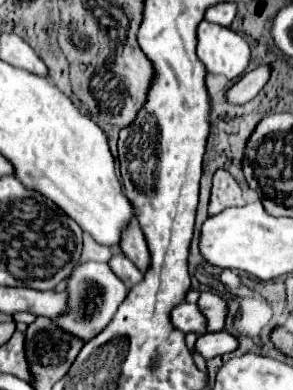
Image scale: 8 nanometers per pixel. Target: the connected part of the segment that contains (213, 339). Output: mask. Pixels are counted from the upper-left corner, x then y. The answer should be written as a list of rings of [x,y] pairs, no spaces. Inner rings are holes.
[[[228,331],[208,333],[208,335],[198,337],[198,341],[196,341],[196,351],[200,355],[204,355],[206,359],[226,355],[226,353],[232,353],[236,349],[238,349],[238,339]]]

